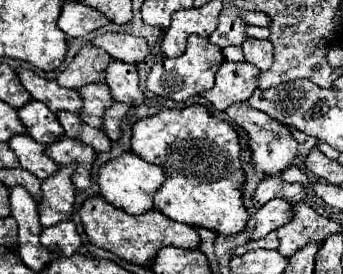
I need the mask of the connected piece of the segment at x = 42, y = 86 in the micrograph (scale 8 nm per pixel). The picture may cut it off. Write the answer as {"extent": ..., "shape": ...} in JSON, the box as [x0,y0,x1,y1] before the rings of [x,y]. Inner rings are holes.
{"extent":[18,68,82,114],"shape":[[[26,68],[18,70],[18,78],[20,78],[22,86],[30,92],[30,96],[34,100],[44,102],[52,112],[60,112],[60,110],[74,112],[74,114],[80,112],[82,98],[78,94],[78,90],[62,88],[56,82],[44,80],[44,78],[40,78],[38,74],[34,74],[32,70],[26,70]]]}

